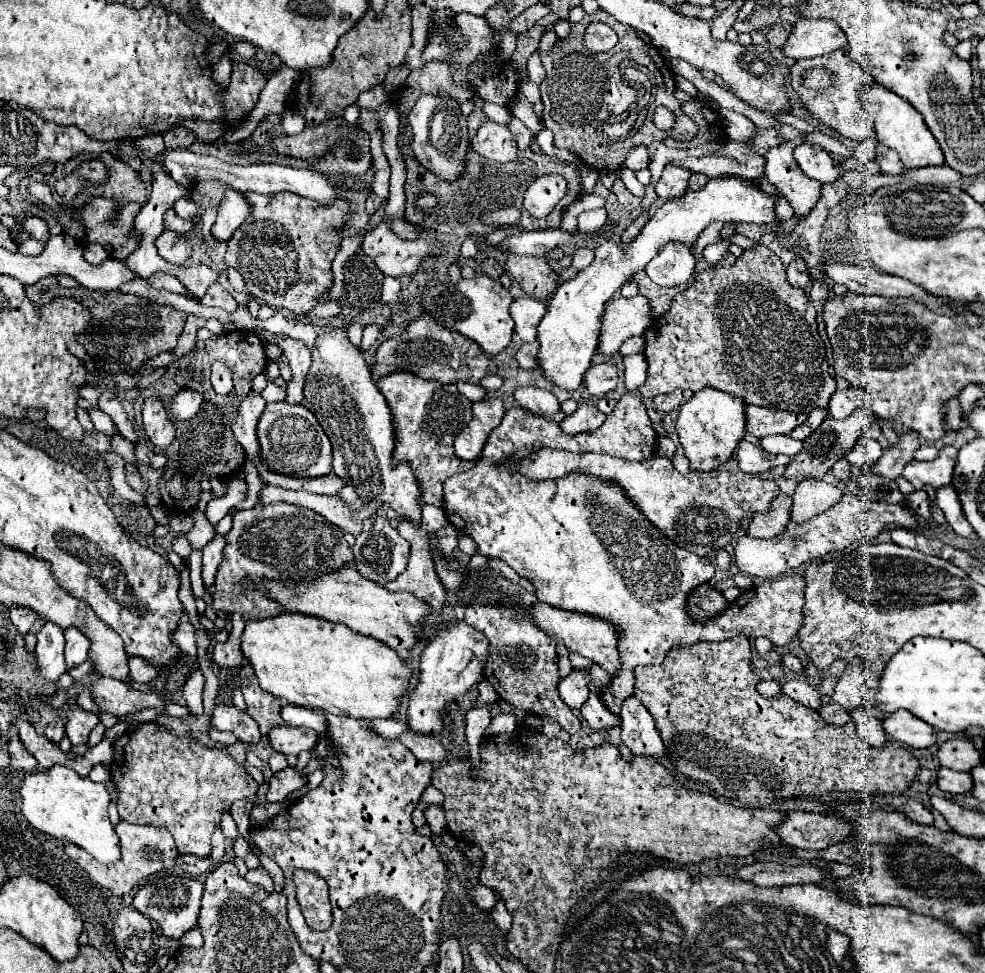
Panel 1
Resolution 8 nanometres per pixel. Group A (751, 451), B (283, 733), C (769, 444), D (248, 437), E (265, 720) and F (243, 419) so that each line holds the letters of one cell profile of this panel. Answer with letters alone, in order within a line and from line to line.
A
B
C
D F
E

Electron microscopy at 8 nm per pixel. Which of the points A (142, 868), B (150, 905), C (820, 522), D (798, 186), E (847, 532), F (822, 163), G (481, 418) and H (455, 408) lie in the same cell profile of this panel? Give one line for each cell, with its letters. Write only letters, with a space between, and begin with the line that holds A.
A
B
C E
D
F
G
H

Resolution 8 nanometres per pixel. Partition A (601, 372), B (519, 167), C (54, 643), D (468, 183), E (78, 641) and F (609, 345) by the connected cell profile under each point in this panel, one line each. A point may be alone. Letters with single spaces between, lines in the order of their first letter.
A
B D
C
E
F

